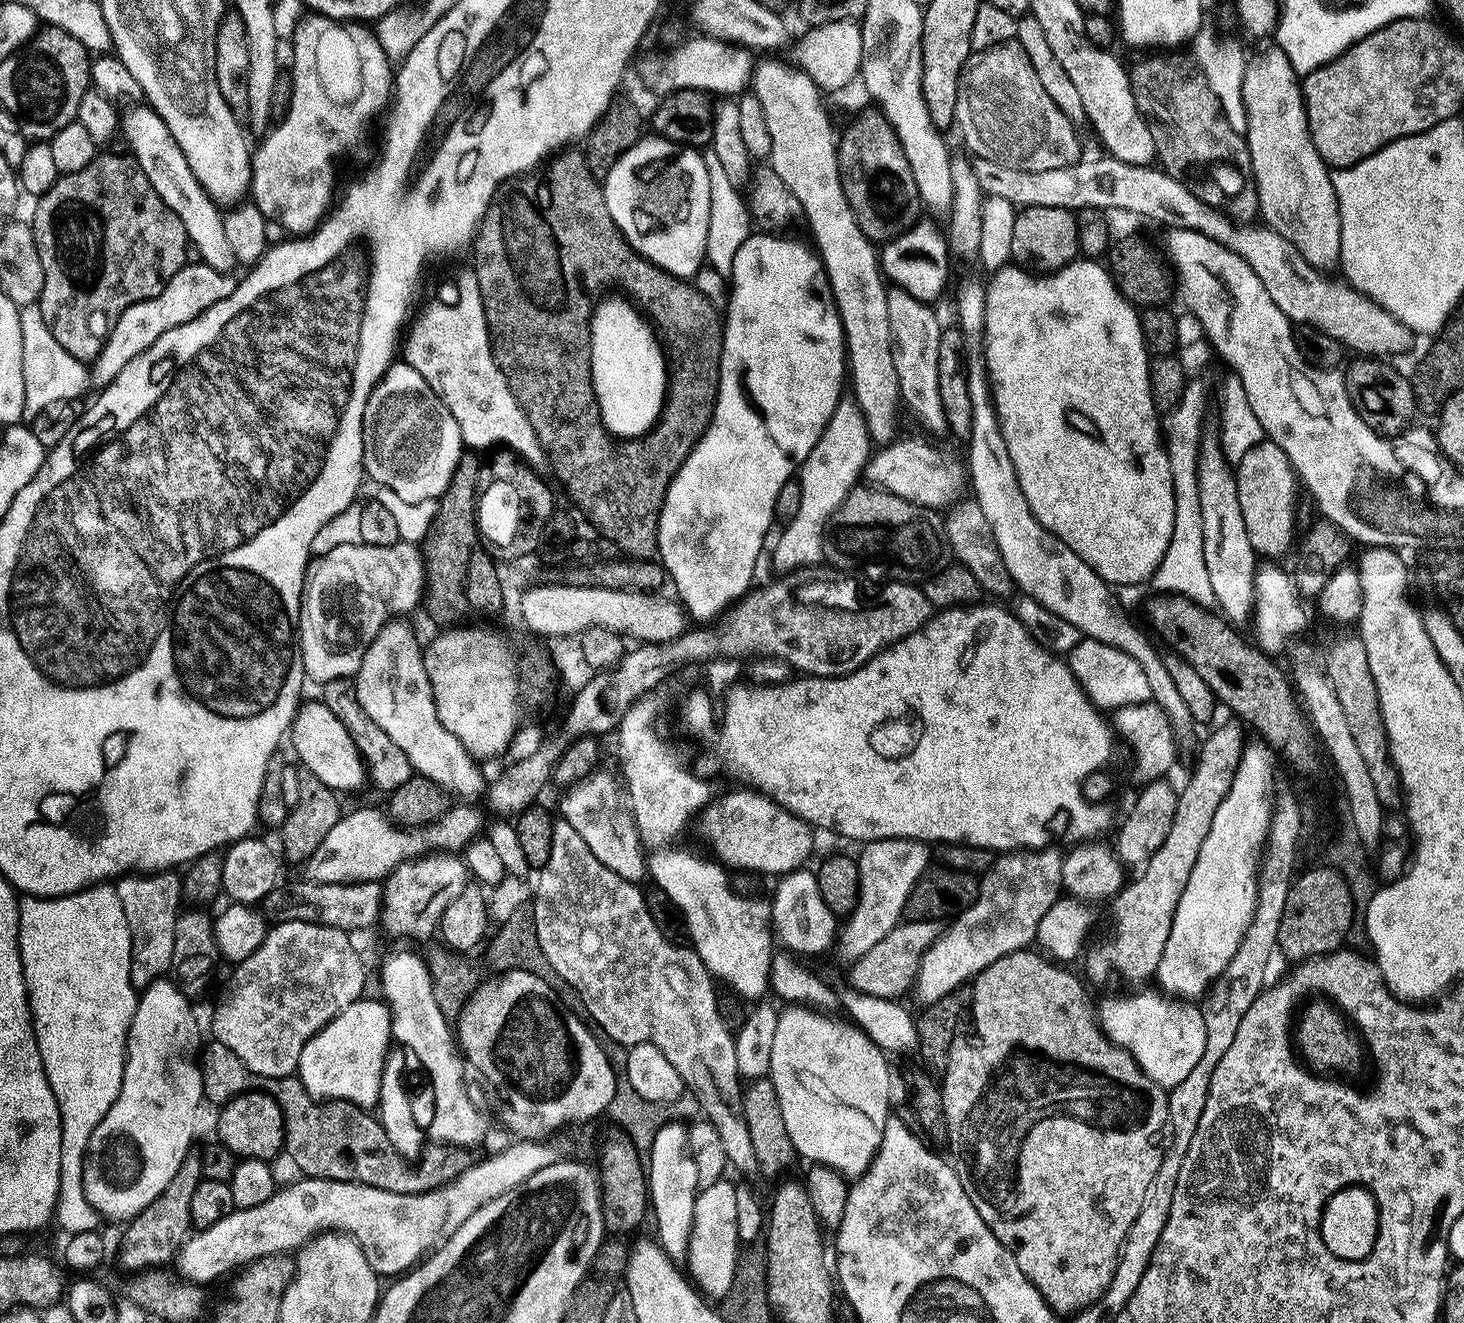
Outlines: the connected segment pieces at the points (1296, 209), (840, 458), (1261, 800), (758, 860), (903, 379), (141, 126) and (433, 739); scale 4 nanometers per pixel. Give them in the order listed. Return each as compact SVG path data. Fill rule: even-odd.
M1279 46L1251 57L1243 78L1243 104L1247 110L1246 139L1251 152L1253 181L1259 194L1263 223L1286 238L1312 266L1323 272L1339 267L1341 258L1341 210L1334 190L1332 172L1318 154L1309 130L1303 85L1289 56Z
M844 398L841 399L840 404L834 410L834 418L830 418L830 422L826 426L826 430L822 434L822 438L818 442L818 446L814 446L814 450L810 454L810 458L804 463L803 468L800 469L798 473L798 484L800 480L800 505L796 508L796 517L792 520L792 525L789 526L788 529L784 532L784 537L781 538L780 541L776 544L776 553L772 556L772 564L774 567L780 571L780 574L795 574L805 568L810 568L816 565L819 565L821 561L825 559L824 554L824 531L828 528L828 523L832 521L832 516L839 510L839 508L844 505L846 502L846 498L852 491L857 488L857 486L861 483L862 477L867 473L868 470L868 461L872 459L874 455L874 445L872 443L872 435L870 434L870 430L866 426L866 418L862 414L862 410L859 406L857 406L855 399L852 398Z
M1249 743L1245 747L1232 789L1226 802L1222 802L1218 809L1210 838L1206 838L1202 845L1202 854L1198 854L1198 866L1194 866L1194 874L1190 874L1186 894L1182 894L1182 902L1178 902L1178 914L1174 914L1174 930L1170 930L1166 954L1162 954L1162 962L1155 974L1155 979L1160 980L1159 987L1169 997L1179 998L1184 1002L1196 1002L1208 996L1210 989L1219 981L1216 979L1223 977L1234 962L1235 955L1250 930L1252 919L1255 918L1259 902L1262 855L1271 830L1274 807L1271 788L1274 753L1266 743L1257 743Z
M740 791L744 792L730 793L721 804L711 803L699 817L700 832L717 852L716 856L731 869L749 868L752 872L765 872L775 878L803 869L816 848L817 833L812 825L778 807L763 792Z
M892 290L886 301L888 325L892 331L894 366L898 370L898 386L903 407L916 415L916 420L932 436L949 435L946 410L942 406L942 390L938 390L938 350L942 327L931 304L915 300L910 293Z
M134 106L130 112L125 111L123 113L122 119L121 119L121 133L123 140L125 139L129 148L128 149L131 152L131 155L133 156L133 159L138 164L139 168L142 169L143 173L146 174L146 178L150 180L150 184L154 186L154 190L156 190L159 194L159 197L162 198L162 200L166 203L166 206L169 206L170 210L173 210L174 214L176 214L179 218L179 220L182 222L184 227L186 228L187 236L189 238L189 241L192 243L196 243L199 245L199 249L201 249L202 258L204 260L204 264L210 266L214 270L218 270L219 273L226 273L230 274L233 273L234 270L236 270L239 267L239 264L237 262L237 258L234 256L234 250L231 249L230 242L227 241L226 237L226 230L224 226L224 216L221 212L221 209L219 208L219 205L216 204L214 199L209 196L208 192L205 191L205 189L202 187L202 185L198 182L197 176L194 174L193 170L190 169L189 160L185 158L185 154L182 153L182 148L178 146L177 139L174 138L174 136L170 132L170 128L166 126L166 122L164 119L161 118L159 114L152 111L151 107L143 106L144 108L136 108L140 106Z
M390 621L365 655L354 678L354 695L374 724L385 730L390 740L410 759L417 775L430 778L450 794L464 797L461 799L474 800L470 798L481 797L485 793L486 780L484 784L479 770L481 767L458 742L458 738L442 726L437 716L423 649L405 621Z

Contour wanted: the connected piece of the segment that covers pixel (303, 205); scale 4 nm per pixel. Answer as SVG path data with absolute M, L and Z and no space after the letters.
M315 14L305 15L305 20L296 28L296 33L292 36L292 109L284 116L284 121L280 125L277 123L271 129L272 134L265 140L264 145L255 149L252 157L252 186L250 189L251 199L256 208L267 220L281 223L288 234L296 238L303 238L312 235L326 217L333 211L334 199L332 195L336 192L336 159L344 156L360 139L364 136L364 131L368 128L368 123L387 109L394 100L394 64L388 59L383 46L380 45L380 37L371 27L361 26L356 22L341 22L332 20L329 16L318 16Z

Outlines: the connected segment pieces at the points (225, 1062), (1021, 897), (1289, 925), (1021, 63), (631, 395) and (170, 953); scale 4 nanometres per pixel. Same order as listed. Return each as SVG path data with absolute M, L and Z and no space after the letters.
M215 1042L209 1044L208 1049L203 1049L204 1060L199 1061L205 1101L209 1105L223 1106L248 1092L264 1092L274 1098L284 1115L286 1156L296 1163L297 1170L307 1179L364 1184L378 1190L407 1193L417 1187L416 1180L420 1184L433 1180L433 1185L441 1186L456 1180L469 1167L467 1151L444 1150L446 1152L441 1154L440 1164L432 1164L427 1168L420 1162L415 1165L415 1172L413 1165L396 1152L390 1138L384 1135L384 1127L371 1111L358 1108L355 1104L327 1104L315 1100L296 1076L262 1078L248 1069L238 1054L226 1050L226 1046Z
M1056 848L1041 849L1039 852L1029 852L1027 850L1022 852L1011 852L999 855L994 866L987 872L986 876L981 879L980 894L976 900L976 904L968 911L964 911L960 916L956 918L950 925L950 930L947 934L942 935L932 946L925 951L924 955L921 956L920 970L917 976L917 981L913 987L913 995L916 994L917 1000L921 1003L920 1005L925 1007L932 1007L937 1002L942 1001L947 996L953 995L956 991L960 990L960 986L968 981L973 981L986 969L992 966L995 962L1001 961L1002 958L1008 957L1012 953L1023 952L1029 949L1037 941L1037 932L1040 928L1044 916L1052 910L1054 906L1059 905L1061 901L1059 898L1064 894L1063 884L1063 864L1065 855Z
M1329 866L1312 868L1289 890L1285 913L1278 932L1278 952L1291 962L1327 958L1345 947L1354 922L1355 902L1343 874Z
M1017 42L973 53L959 76L955 125L974 155L1002 168L1045 173L1079 164L1082 159L1078 128L1048 96Z
M628 298L599 301L592 313L592 385L604 429L617 440L639 440L652 431L664 413L669 379L665 345L645 313Z
M175 871L155 874L129 874L115 885L122 910L126 910L126 922L132 939L132 985L143 990L157 978L164 978L173 971L174 944L177 941L178 920L182 913L180 903L185 903L183 879Z

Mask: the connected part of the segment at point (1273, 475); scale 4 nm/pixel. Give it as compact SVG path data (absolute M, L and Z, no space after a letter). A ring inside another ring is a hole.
M1265 440L1249 450L1235 467L1238 502L1245 519L1246 534L1259 557L1282 558L1294 542L1296 502L1300 481L1289 456L1276 443Z

